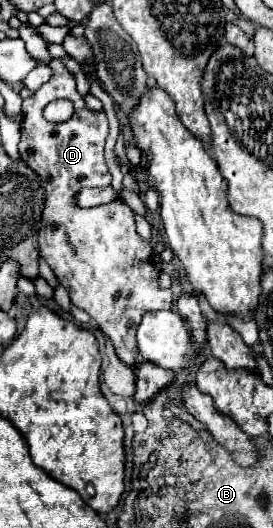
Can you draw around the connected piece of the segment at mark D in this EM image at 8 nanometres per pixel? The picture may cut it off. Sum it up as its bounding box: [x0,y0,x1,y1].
[18,59,172,369]

